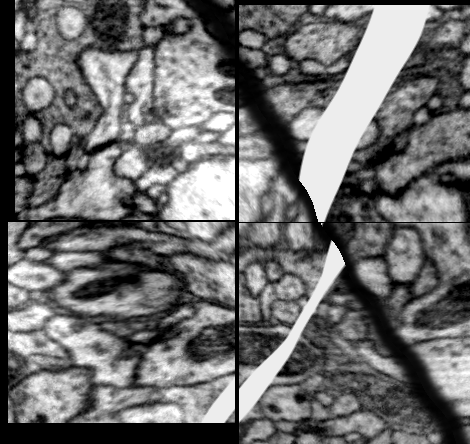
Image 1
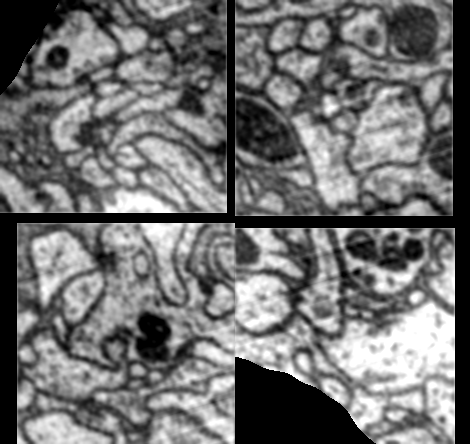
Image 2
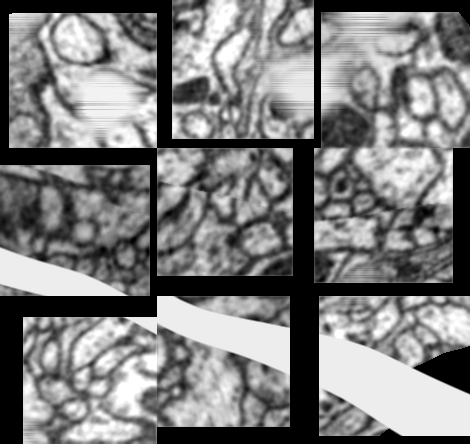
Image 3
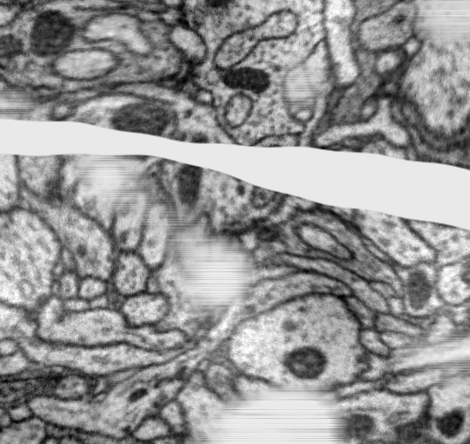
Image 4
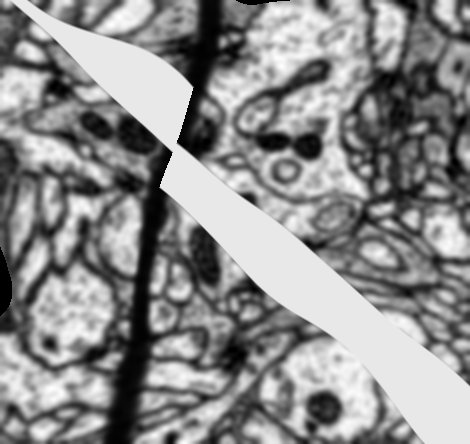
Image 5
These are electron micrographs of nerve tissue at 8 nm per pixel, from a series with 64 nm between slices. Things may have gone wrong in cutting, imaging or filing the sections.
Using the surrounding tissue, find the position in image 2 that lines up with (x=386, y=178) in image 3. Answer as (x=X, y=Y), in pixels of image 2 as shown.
(x=380, y=121)

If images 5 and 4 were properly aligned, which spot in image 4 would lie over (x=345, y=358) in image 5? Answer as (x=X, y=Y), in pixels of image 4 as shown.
(x=334, y=314)

